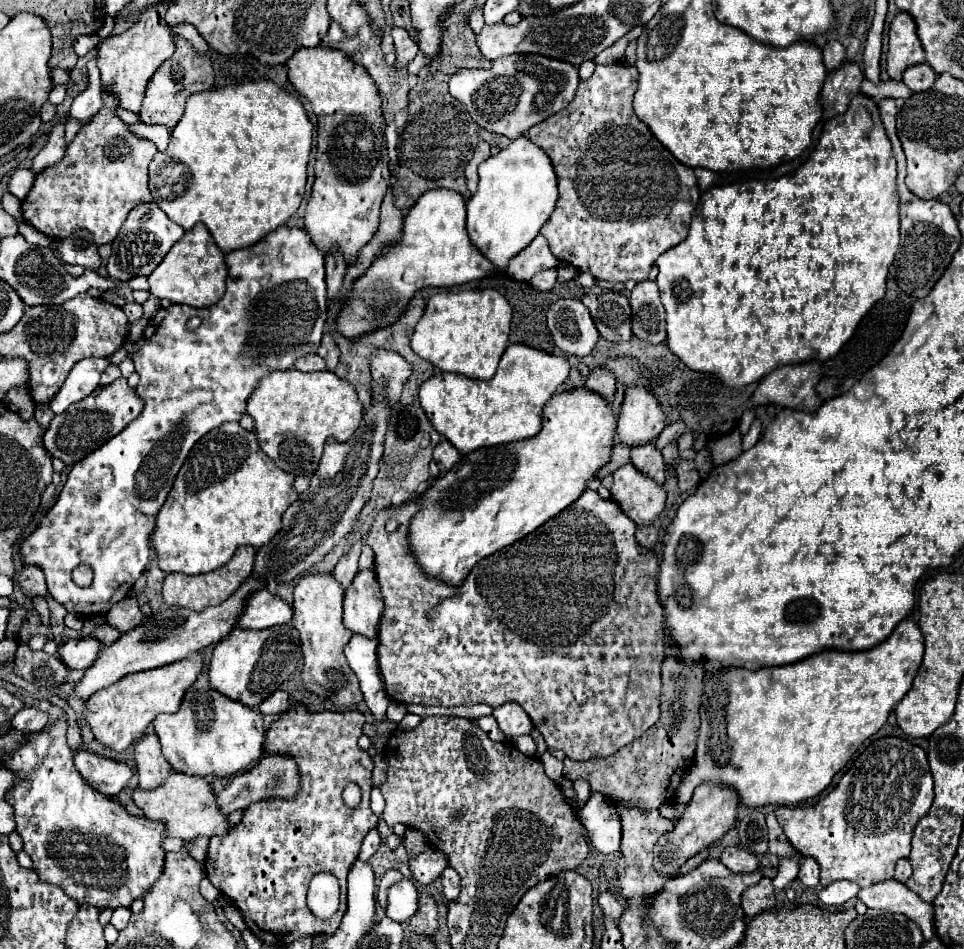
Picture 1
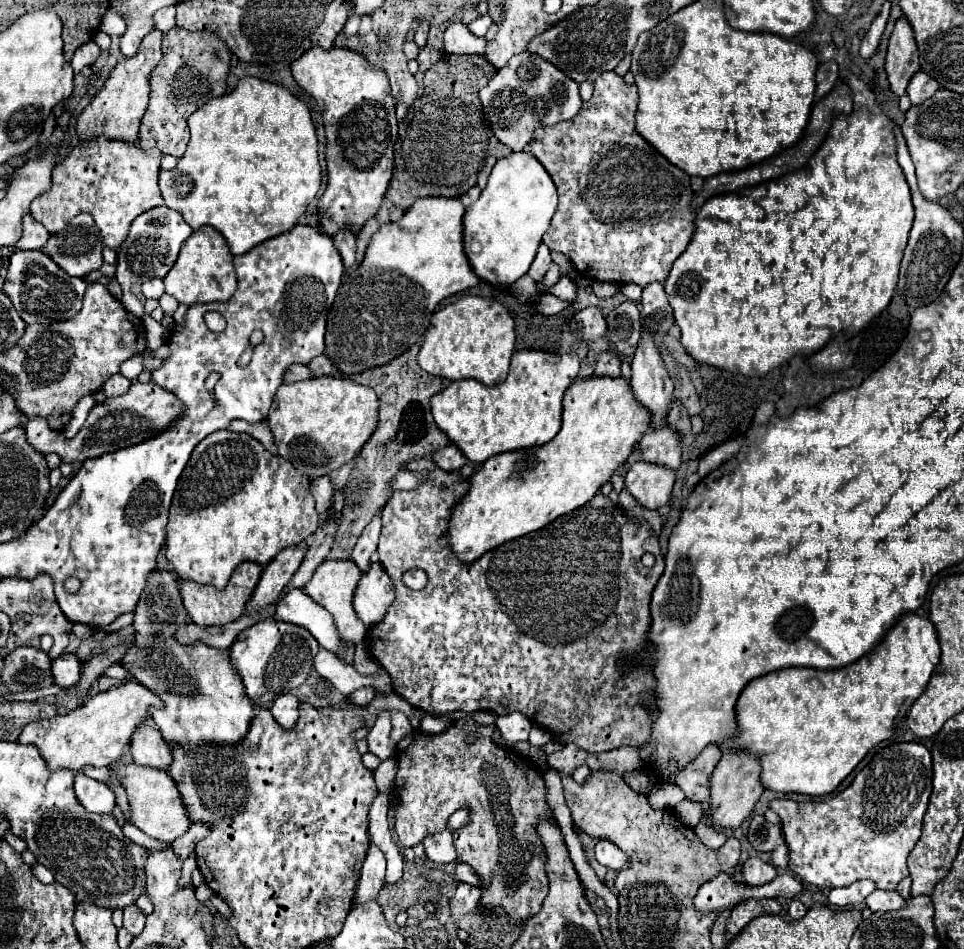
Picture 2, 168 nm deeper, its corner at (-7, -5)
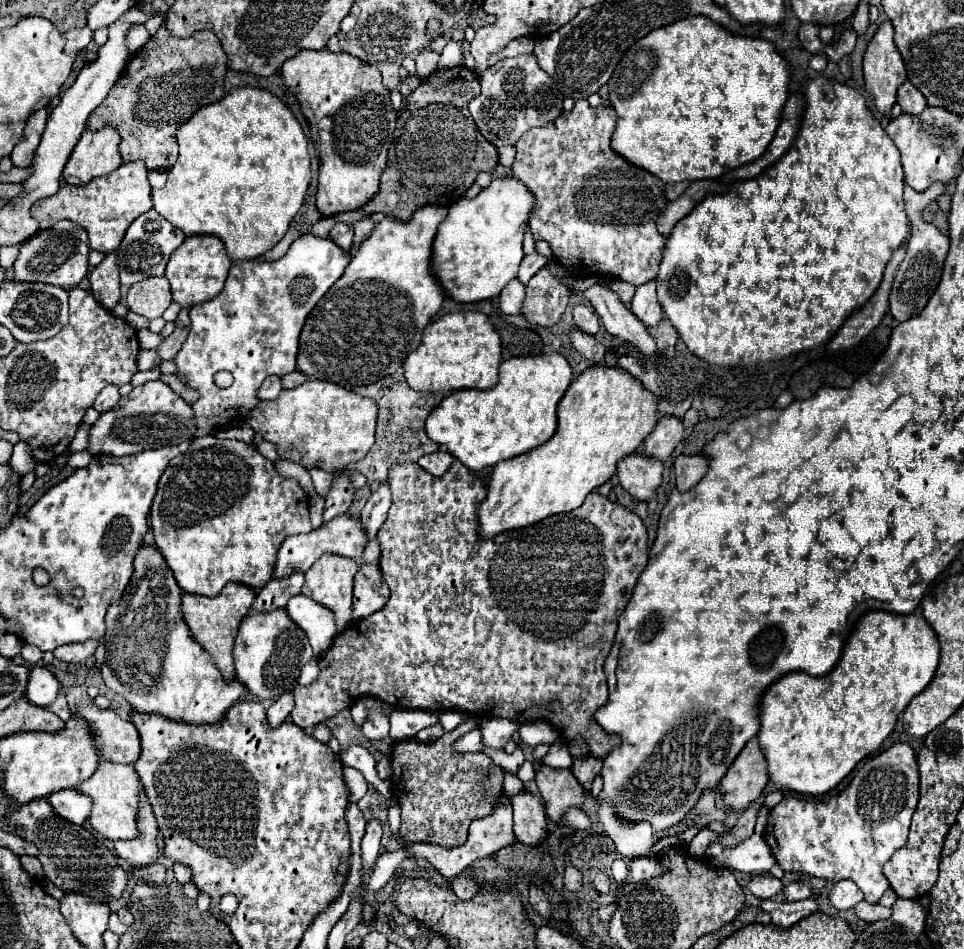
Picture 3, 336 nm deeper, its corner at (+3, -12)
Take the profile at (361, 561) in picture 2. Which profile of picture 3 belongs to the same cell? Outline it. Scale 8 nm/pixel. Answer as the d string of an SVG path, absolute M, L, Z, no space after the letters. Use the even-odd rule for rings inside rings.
M383 482L375 492L371 492L365 508L361 510L361 522L367 530L367 538L375 538L387 520L387 512L391 508L391 490L389 482Z

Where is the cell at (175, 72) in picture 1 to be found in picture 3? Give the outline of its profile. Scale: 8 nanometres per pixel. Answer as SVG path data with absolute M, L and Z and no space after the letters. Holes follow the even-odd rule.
M165 26L149 42L131 54L109 96L91 112L89 130L103 126L117 128L121 136L119 152L123 162L143 160L147 170L169 170L177 160L175 134L199 108L223 98L227 56L211 30L201 30L189 38L173 36Z

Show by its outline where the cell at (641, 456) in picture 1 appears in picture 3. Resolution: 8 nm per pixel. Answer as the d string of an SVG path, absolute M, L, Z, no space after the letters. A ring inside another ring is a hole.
M661 416L653 432L645 438L643 450L647 456L667 460L675 450L675 446L683 440L683 434L685 434L685 428L681 424L681 418Z

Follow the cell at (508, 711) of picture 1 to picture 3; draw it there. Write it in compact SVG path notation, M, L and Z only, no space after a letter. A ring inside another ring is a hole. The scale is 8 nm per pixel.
M493 718L493 720L481 720L481 742L489 748L503 748L511 736L517 732L517 722L505 720L505 718Z

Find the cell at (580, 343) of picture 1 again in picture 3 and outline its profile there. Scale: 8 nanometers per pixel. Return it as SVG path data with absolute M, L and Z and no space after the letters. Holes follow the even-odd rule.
M579 304L573 310L573 318L575 318L575 326L587 334L597 334L599 330L599 316L593 312L593 308Z

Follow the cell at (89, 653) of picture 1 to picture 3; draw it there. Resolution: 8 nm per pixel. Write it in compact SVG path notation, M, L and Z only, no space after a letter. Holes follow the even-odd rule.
M33 666L29 672L29 684L25 690L25 700L35 706L49 706L59 692L57 678L43 666Z

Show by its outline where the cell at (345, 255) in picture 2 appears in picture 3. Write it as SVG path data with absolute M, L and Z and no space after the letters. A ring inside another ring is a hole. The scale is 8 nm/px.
M337 222L331 232L329 232L329 238L333 242L337 242L345 252L351 248L351 242L353 242L353 228L349 224L343 224L343 222Z

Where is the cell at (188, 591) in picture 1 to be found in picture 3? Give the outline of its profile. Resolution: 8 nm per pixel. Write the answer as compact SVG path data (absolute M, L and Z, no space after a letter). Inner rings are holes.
M227 584L223 592L215 598L207 596L197 596L197 594L183 594L183 614L185 622L189 624L189 630L193 638L209 652L209 656L217 662L217 668L227 680L235 680L233 672L233 640L237 636L237 628L241 620L247 616L251 604L255 600L255 590L245 588L243 584Z

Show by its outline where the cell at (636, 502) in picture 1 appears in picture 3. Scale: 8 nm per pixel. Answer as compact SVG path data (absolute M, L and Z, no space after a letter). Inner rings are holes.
M627 454L617 468L619 484L635 498L647 502L663 478L663 462L643 454Z

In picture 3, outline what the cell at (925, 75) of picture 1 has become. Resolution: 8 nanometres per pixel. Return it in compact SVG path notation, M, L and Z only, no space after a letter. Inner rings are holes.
M907 80L899 86L899 98L897 98L899 106L903 108L905 114L911 114L911 116L917 116L925 110L927 102L925 102L925 96Z

